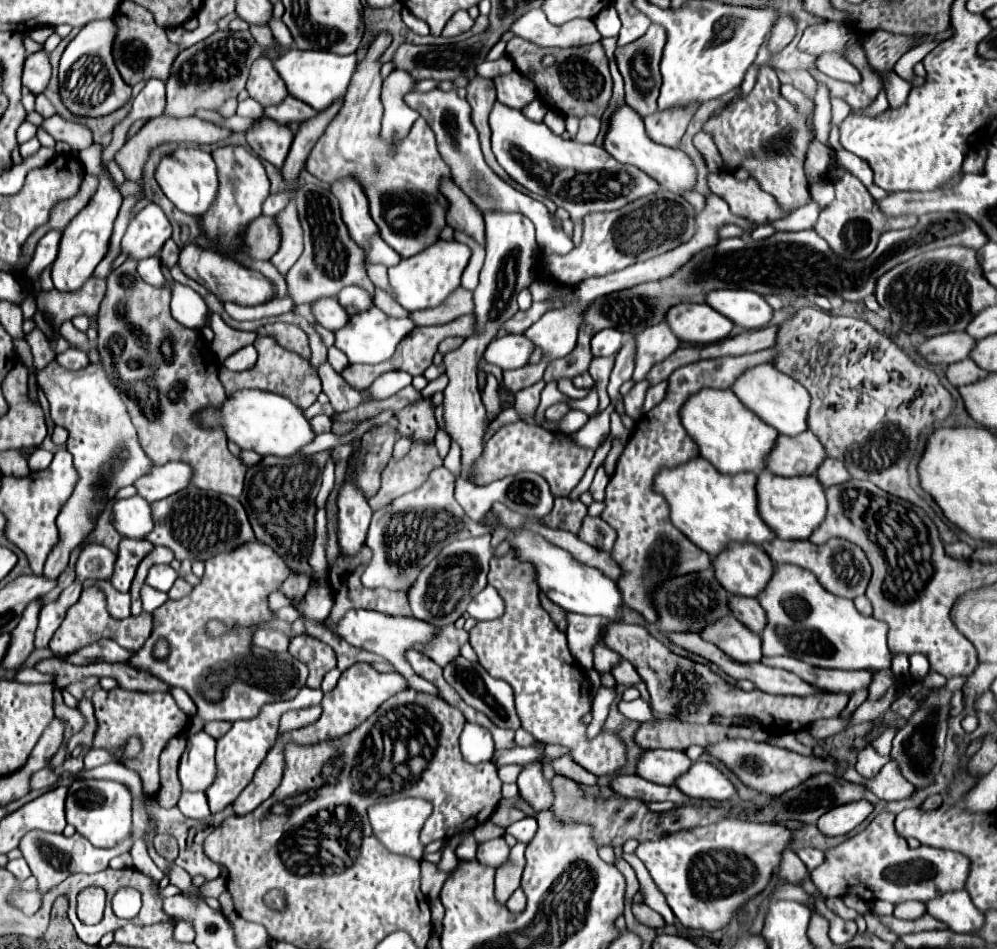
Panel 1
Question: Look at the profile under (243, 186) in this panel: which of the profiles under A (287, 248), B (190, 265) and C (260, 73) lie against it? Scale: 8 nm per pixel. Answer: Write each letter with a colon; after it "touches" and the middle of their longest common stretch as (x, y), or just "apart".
A: touches (276, 268)
B: touches (249, 268)
C: apart

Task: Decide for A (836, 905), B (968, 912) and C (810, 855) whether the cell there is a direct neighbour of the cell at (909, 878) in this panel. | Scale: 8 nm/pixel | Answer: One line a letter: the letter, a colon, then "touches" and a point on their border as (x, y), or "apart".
A: touches (833, 897)
B: touches (944, 893)
C: touches (821, 863)

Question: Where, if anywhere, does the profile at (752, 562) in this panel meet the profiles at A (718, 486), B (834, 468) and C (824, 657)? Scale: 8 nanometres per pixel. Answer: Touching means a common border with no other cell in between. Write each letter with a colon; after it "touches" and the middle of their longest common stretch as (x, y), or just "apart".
A: touches (736, 544)
B: apart
C: touches (768, 582)

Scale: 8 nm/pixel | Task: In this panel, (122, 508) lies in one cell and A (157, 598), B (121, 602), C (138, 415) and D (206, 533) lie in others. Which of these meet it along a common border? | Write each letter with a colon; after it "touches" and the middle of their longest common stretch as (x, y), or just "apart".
A: apart
B: apart
C: apart
D: touches (152, 521)

